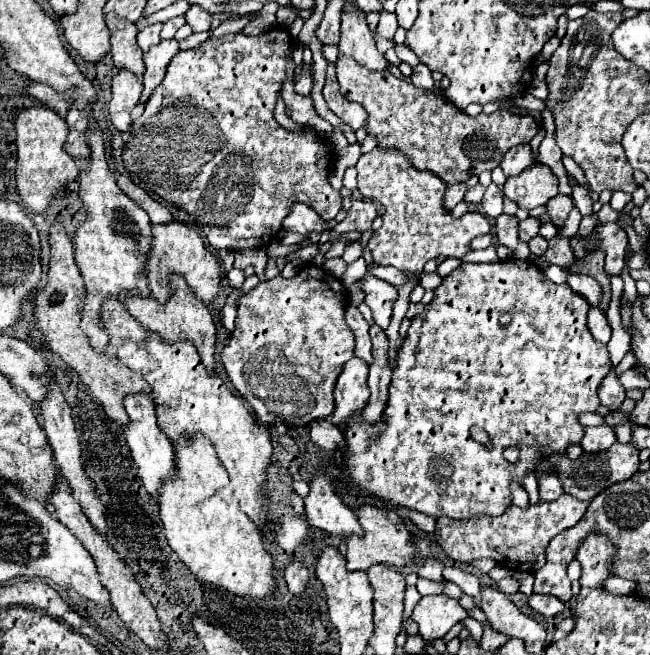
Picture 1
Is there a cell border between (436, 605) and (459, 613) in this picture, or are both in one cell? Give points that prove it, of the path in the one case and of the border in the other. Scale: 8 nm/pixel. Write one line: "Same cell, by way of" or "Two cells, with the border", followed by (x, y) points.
Same cell, by way of (448, 609)

